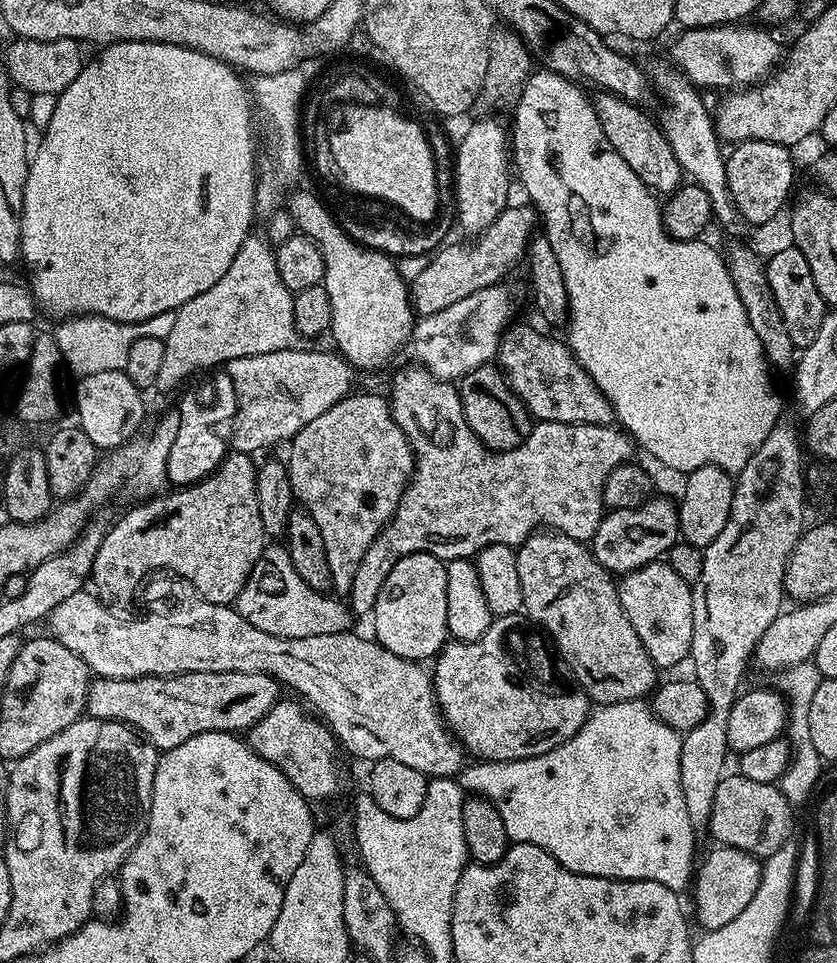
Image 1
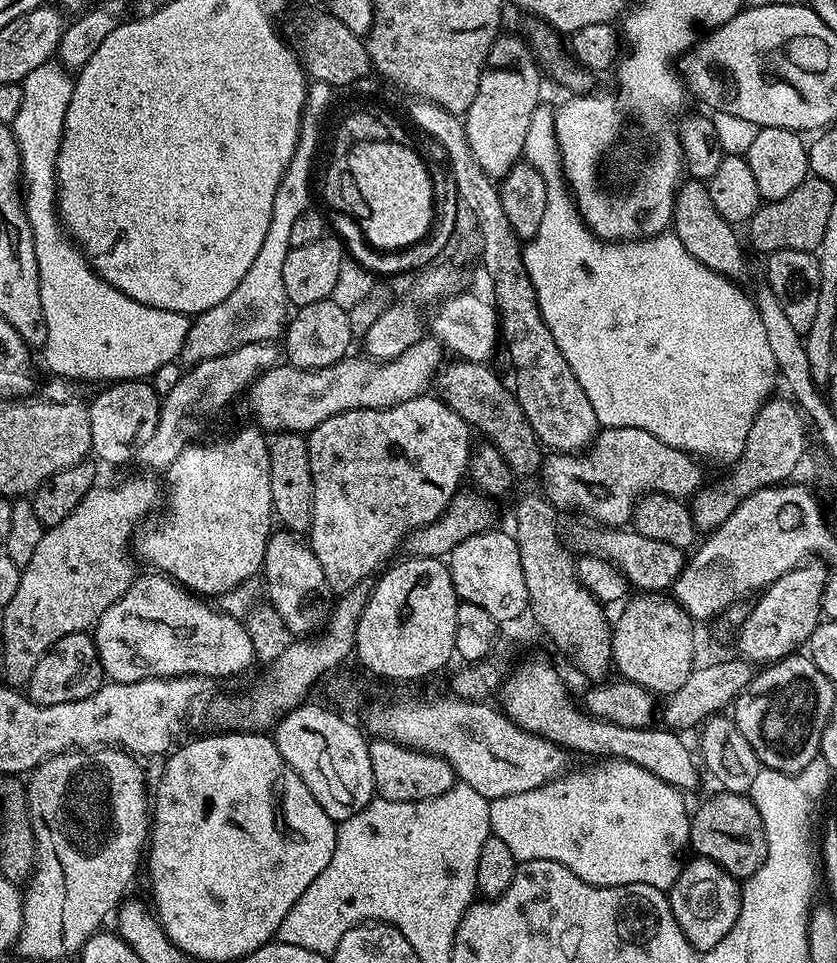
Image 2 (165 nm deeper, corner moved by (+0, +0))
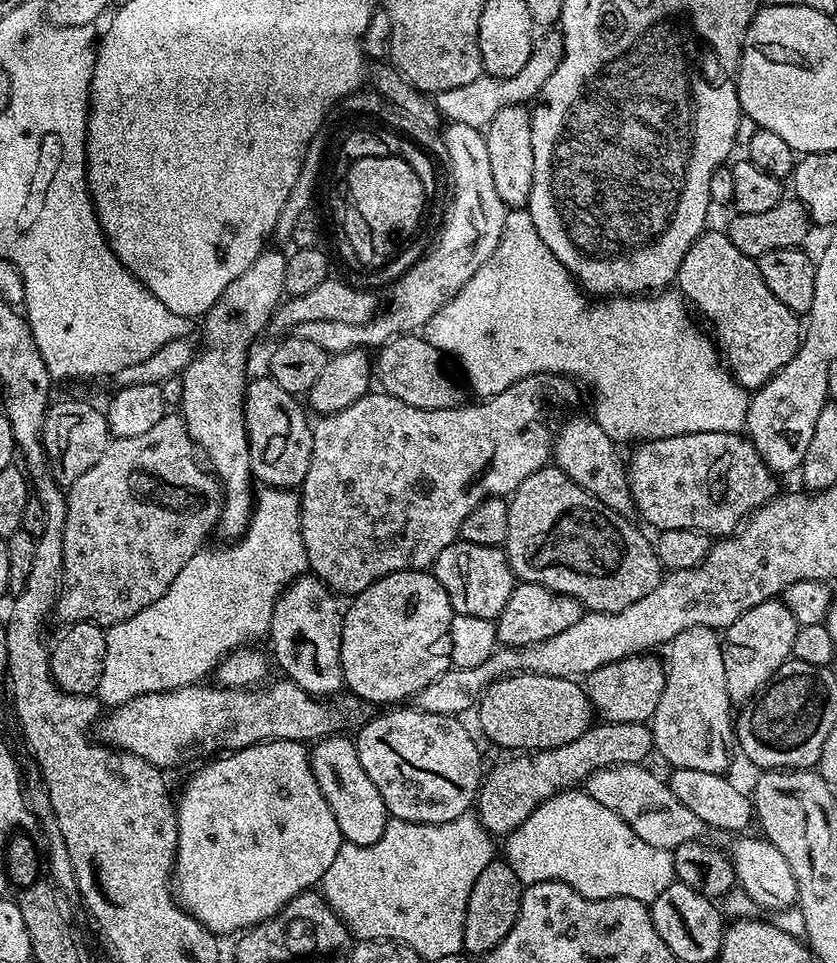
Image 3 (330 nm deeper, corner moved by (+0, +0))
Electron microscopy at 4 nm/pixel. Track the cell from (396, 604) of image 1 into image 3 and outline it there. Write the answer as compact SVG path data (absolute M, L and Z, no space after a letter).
M428 570L395 572L351 597L352 604L343 609L342 626L342 674L347 691L370 705L396 706L411 701L430 682L447 672L450 660L445 655L445 641L448 639L453 610L446 590Z

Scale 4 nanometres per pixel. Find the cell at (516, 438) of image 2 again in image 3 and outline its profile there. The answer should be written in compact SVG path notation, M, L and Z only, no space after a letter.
M423 335L397 336L375 353L374 376L383 391L398 398L398 402L406 402L406 406L418 406L426 410L458 408L466 400L465 385L457 373L456 377L448 369L447 363L449 361L445 353L428 343Z

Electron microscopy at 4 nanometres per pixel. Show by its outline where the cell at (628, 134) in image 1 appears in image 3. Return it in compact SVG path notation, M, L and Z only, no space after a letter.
M727 231L701 232L686 254L675 283L680 284L679 295L716 327L714 340L722 353L722 359L736 383L741 384L746 390L764 387L768 379L778 374L778 370L782 370L782 366L786 366L786 362L790 362L800 348L801 317L786 306L782 306L782 302L778 302L778 298L770 294L770 286L766 286L762 278L759 263L753 257L742 254L742 250L738 250L734 242L730 242Z

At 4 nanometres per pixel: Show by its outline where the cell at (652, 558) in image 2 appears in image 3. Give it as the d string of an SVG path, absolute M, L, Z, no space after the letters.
M545 466L539 468L534 474L530 474L530 478L526 478L526 482L519 484L508 500L508 537L502 547L508 553L508 561L517 581L546 586L551 592L557 592L563 596L573 596L589 612L621 612L626 610L626 606L638 602L638 598L646 598L646 594L650 594L650 590L657 588L662 579L662 565L656 556L653 541L649 537L647 540L632 523L633 521L629 517L620 516L614 510L610 510L610 506L602 506L602 502L598 502L598 498L594 498L589 492L582 490L582 486L575 484L561 468Z

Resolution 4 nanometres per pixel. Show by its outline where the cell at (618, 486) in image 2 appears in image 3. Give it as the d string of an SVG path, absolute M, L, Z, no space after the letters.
M699 432L698 434L682 434L681 436L671 436L661 440L649 440L641 443L640 448L632 456L632 461L627 461L628 485L632 491L632 497L636 503L636 510L639 519L644 519L646 523L653 524L656 530L694 530L695 532L705 532L709 538L723 538L731 536L745 523L746 517L755 512L763 504L773 500L778 494L776 488L777 477L766 466L766 462L758 454L758 450L752 445L747 435L738 432Z

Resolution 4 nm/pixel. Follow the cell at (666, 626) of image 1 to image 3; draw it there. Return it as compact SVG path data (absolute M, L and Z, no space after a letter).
M652 654L627 656L624 660L616 660L613 664L594 670L587 677L586 691L593 709L600 712L609 724L618 722L638 722L643 724L651 721L655 714L666 682L666 670L663 663L655 660Z

